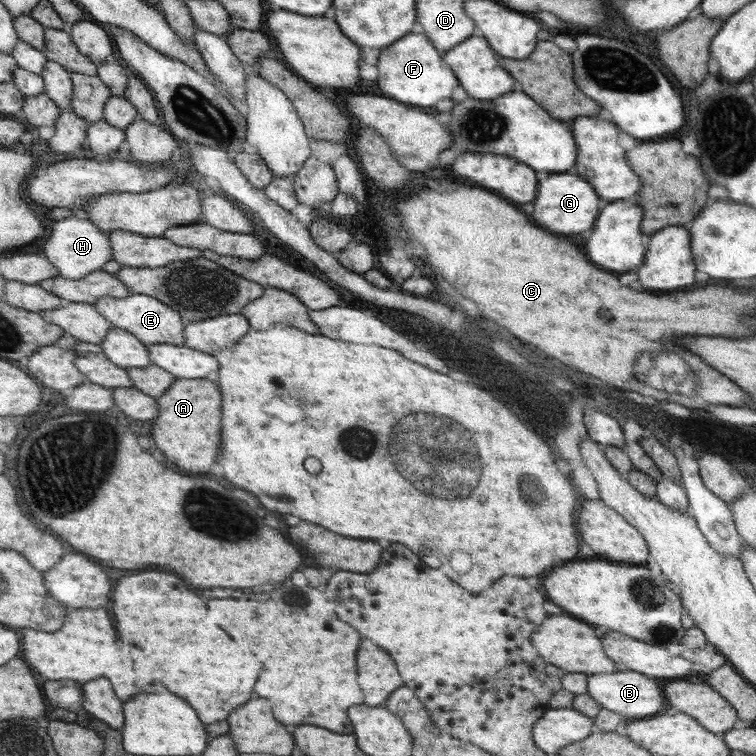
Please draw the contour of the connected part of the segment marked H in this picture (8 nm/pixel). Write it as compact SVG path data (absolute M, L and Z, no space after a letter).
M75 216L56 221L43 247L44 256L52 261L60 275L68 280L80 280L86 275L100 271L114 255L108 232L102 232L93 221Z

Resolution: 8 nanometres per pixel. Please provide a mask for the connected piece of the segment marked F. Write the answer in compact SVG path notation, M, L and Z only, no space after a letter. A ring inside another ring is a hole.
M410 33L392 46L381 49L377 69L379 75L376 84L382 94L412 106L420 104L430 108L440 100L450 99L452 90L460 84L456 73L444 61L444 51L440 51L424 33Z

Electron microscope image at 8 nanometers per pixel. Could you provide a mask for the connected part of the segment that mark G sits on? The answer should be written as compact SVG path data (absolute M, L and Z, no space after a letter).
M549 173L541 176L537 196L530 203L530 216L542 228L550 228L550 232L577 236L595 226L603 203L596 189L585 178L567 173Z

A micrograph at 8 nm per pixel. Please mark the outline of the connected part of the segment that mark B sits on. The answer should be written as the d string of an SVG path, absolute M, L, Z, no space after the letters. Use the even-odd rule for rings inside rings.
M626 671L614 674L590 675L587 678L587 693L602 707L624 714L627 718L646 718L658 714L664 706L668 706L665 694L654 677L644 676L641 673Z

